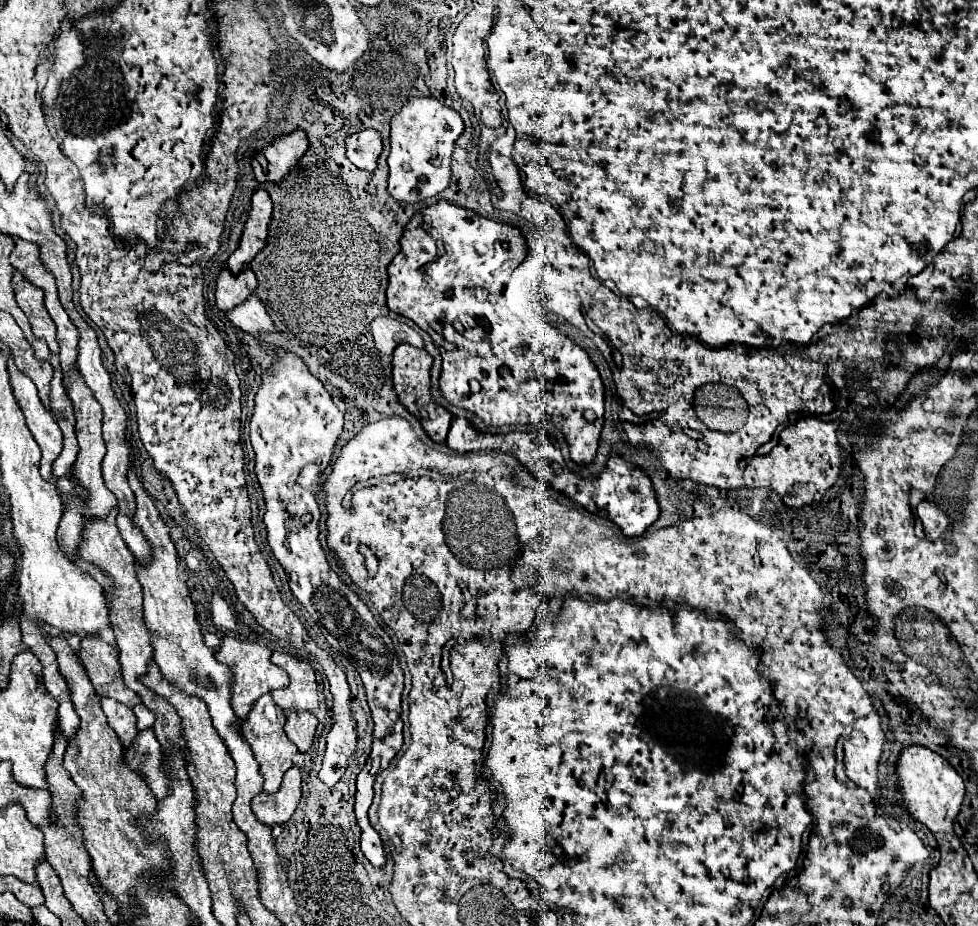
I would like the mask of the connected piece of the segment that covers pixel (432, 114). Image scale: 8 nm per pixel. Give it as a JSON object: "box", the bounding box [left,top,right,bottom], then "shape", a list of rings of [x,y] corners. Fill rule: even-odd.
{"box":[389,97,463,203],"shape":[[[413,97],[391,119],[389,193],[399,203],[417,203],[437,195],[451,179],[451,153],[455,139],[463,133],[461,115],[435,97]]]}

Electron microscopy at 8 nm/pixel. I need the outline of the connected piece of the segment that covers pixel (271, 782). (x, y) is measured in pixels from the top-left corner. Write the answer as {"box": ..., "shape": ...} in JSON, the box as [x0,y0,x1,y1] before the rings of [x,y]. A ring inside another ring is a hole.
{"box":[241,695,297,793],"shape":[[[263,695],[255,701],[251,713],[249,713],[249,719],[241,723],[241,731],[243,731],[243,737],[245,741],[251,745],[251,751],[259,763],[259,771],[263,775],[263,791],[265,793],[275,793],[281,785],[281,779],[285,775],[287,769],[293,767],[293,761],[291,757],[297,753],[297,747],[289,741],[289,737],[285,735],[285,715],[283,711],[273,703],[271,695]]]}

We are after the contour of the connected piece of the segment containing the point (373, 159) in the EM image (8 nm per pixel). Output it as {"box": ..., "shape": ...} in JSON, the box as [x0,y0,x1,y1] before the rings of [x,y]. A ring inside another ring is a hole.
{"box":[345,129,383,171],"shape":[[[363,129],[363,131],[349,135],[345,139],[345,145],[347,145],[347,159],[355,167],[363,171],[375,171],[377,159],[383,151],[381,137],[375,129]]]}

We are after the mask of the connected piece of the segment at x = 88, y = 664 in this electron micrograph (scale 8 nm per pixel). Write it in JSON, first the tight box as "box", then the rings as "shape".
{"box":[79,637,141,709],"shape":[[[83,637],[79,659],[101,697],[113,697],[129,709],[133,709],[141,699],[123,683],[119,651],[115,645],[105,643],[101,637]]]}

